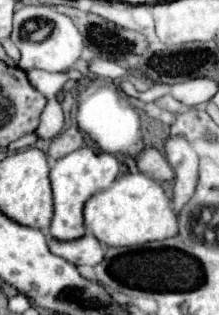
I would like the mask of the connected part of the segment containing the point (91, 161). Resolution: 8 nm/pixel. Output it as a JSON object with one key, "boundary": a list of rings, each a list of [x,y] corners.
{"boundary":[[[82,146],[68,156],[56,160],[50,170],[50,182],[52,182],[52,194],[54,194],[54,218],[50,224],[50,236],[62,242],[78,240],[84,236],[84,204],[98,192],[104,192],[110,188],[110,184],[116,180],[120,170],[120,162],[114,154],[100,152],[92,146]]]}

